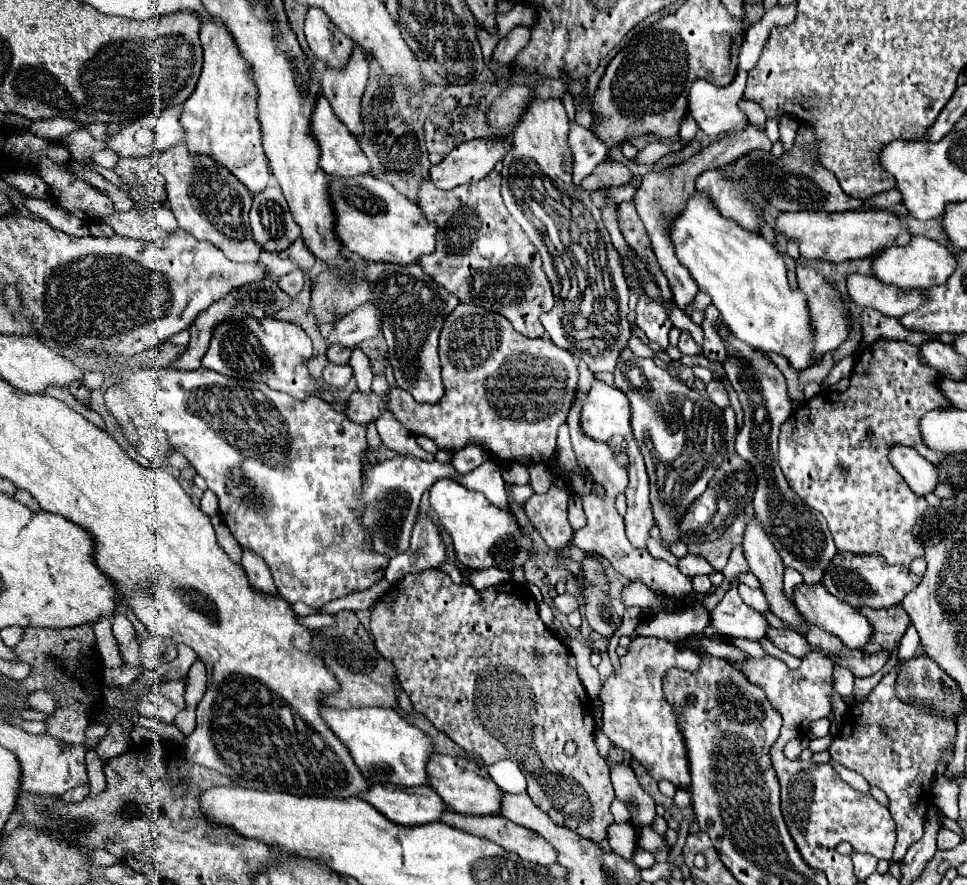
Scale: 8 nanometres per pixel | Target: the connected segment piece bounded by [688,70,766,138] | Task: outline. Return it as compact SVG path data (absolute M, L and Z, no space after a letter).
M738 70L732 84L726 88L718 88L706 80L696 80L696 84L692 86L690 94L688 94L688 104L690 104L690 114L692 118L698 122L698 126L712 138L716 136L728 136L728 134L736 134L742 132L748 126L748 120L752 126L764 130L766 124L766 116L762 112L760 106L752 106L752 102L742 102L744 100L744 88L746 88L748 73Z

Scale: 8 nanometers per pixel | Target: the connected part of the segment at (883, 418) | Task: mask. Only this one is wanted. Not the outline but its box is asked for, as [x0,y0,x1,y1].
[778,340,950,564]

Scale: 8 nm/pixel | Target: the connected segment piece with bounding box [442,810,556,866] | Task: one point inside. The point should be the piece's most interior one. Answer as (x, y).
(512, 837)

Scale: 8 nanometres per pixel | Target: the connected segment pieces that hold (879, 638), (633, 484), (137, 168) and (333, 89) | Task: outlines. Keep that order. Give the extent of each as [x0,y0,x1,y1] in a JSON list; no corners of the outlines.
[[860,606,910,652],[624,434,654,548],[116,152,166,204],[322,46,368,136]]

